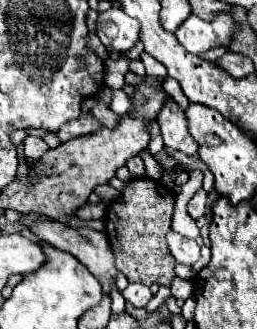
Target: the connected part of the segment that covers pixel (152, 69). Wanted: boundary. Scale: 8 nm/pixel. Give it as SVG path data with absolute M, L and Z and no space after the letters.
M142 53L140 59L142 59L148 75L154 75L158 79L166 79L166 67L160 61L156 61L154 57L150 57L150 53Z

